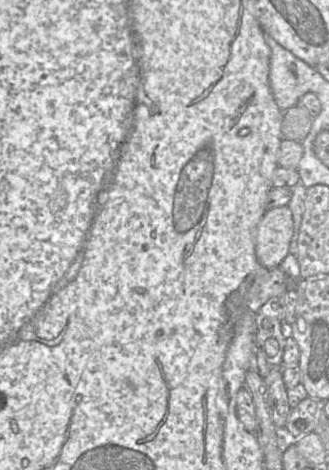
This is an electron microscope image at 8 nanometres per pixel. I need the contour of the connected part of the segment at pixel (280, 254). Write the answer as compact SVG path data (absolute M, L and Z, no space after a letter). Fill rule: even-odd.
M288 206L266 210L256 228L255 254L259 264L267 269L279 267L289 254L293 233L293 216Z

